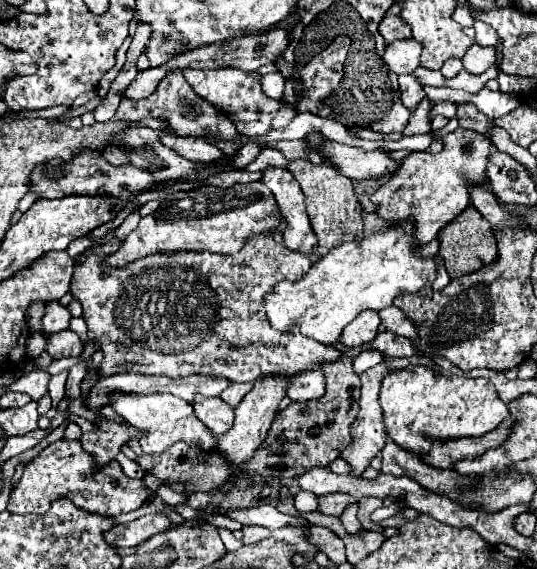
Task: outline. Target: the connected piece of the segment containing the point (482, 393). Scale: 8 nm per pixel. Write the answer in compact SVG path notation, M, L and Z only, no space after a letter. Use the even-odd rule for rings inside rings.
M408 365L406 369L396 369L396 371L390 371L390 375L386 375L386 379L382 381L382 391L380 391L380 405L382 405L382 411L384 411L384 425L386 425L386 431L390 435L390 439L394 443L398 443L402 449L406 451L412 451L412 453L422 453L422 451L428 451L430 447L430 441L426 437L434 437L434 439L458 439L458 437L482 437L484 433L488 431L494 431L494 427L498 427L498 423L502 423L502 419L506 419L508 415L508 407L506 403L498 397L494 385L488 381L488 379L468 379L468 377L446 377L446 373L440 369L440 367L424 367L424 365Z

